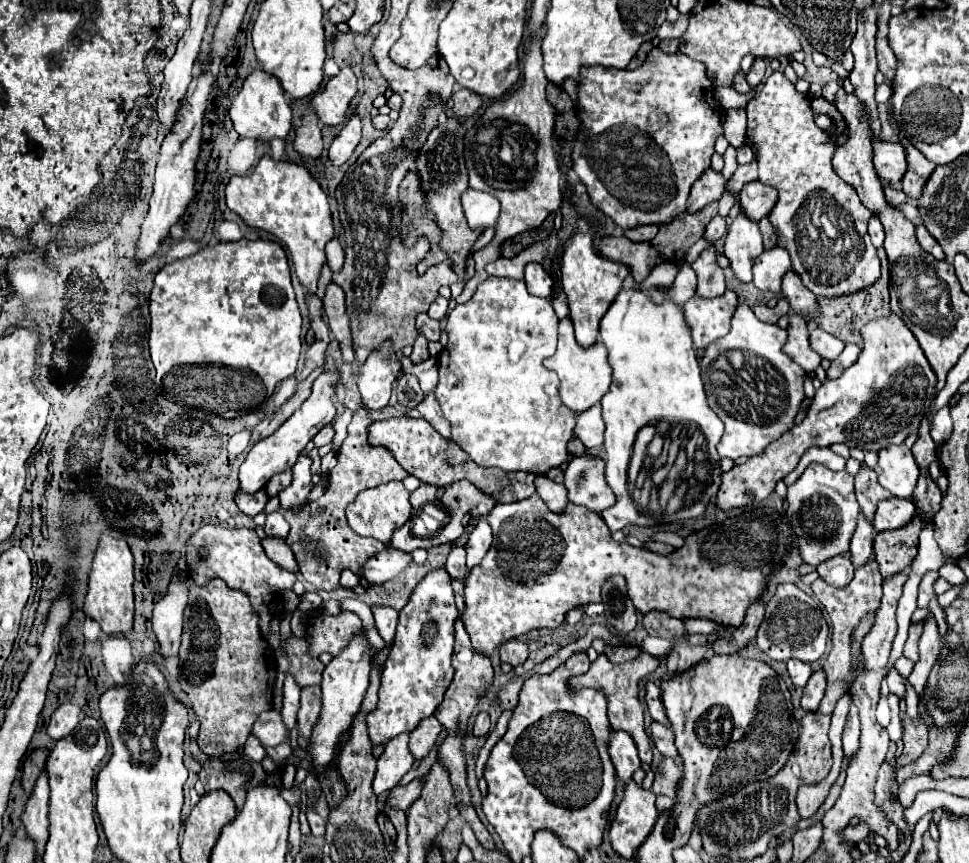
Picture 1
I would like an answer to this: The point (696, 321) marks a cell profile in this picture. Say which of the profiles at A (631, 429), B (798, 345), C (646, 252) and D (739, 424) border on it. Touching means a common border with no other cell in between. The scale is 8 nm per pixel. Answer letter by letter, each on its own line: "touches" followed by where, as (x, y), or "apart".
A: touches (690, 329)
B: apart
C: apart
D: touches (724, 334)

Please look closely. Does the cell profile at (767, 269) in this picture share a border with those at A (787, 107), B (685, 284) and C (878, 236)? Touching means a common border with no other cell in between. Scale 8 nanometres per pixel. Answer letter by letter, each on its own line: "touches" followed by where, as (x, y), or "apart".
A: touches (788, 253)
B: apart
C: apart

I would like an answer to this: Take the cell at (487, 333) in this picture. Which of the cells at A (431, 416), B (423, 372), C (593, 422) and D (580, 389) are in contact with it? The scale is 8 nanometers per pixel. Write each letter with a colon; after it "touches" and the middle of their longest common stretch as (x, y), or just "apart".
A: touches (442, 413)
B: touches (437, 374)
C: touches (575, 423)
D: touches (555, 372)

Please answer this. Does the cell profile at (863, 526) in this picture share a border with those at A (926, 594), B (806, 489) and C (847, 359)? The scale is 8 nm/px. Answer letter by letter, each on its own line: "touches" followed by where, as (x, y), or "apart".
A: apart
B: touches (853, 532)
C: apart

